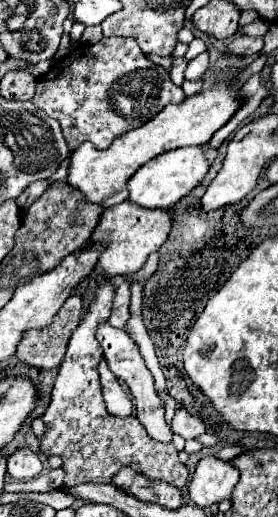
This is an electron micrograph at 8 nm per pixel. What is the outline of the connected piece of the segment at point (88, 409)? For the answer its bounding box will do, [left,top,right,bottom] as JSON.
[40,279,190,489]

